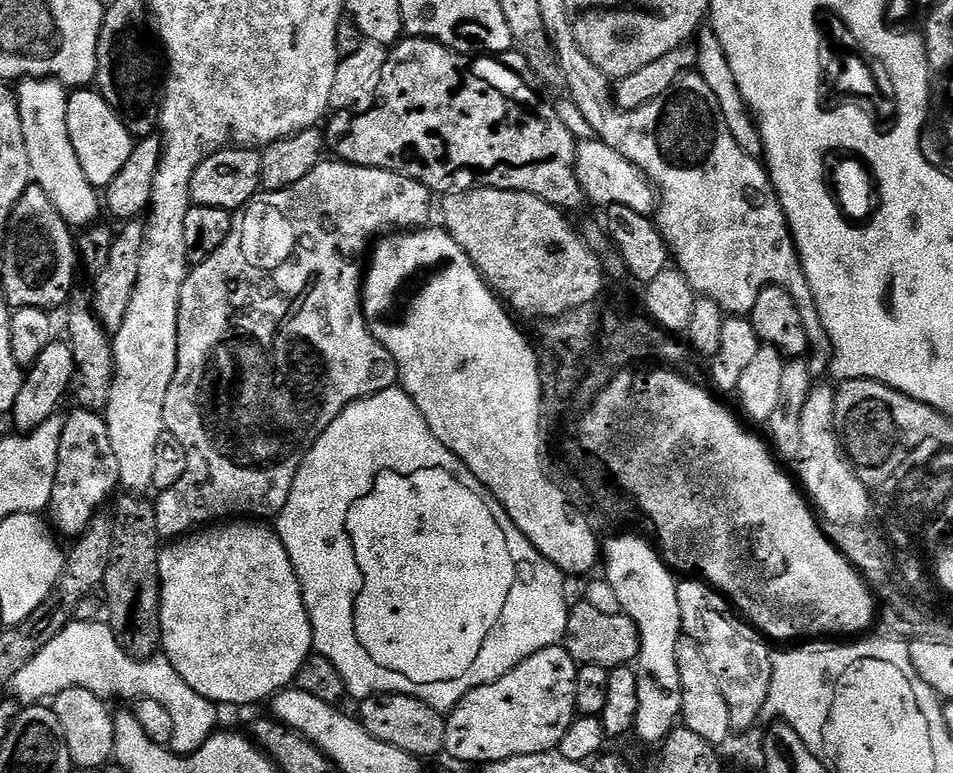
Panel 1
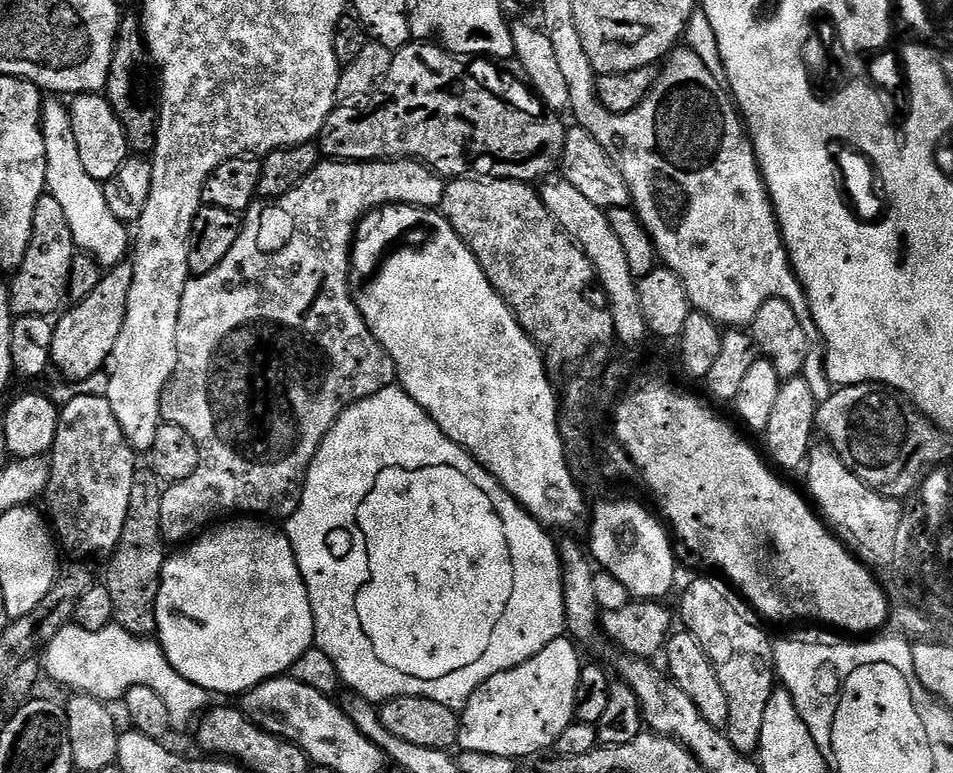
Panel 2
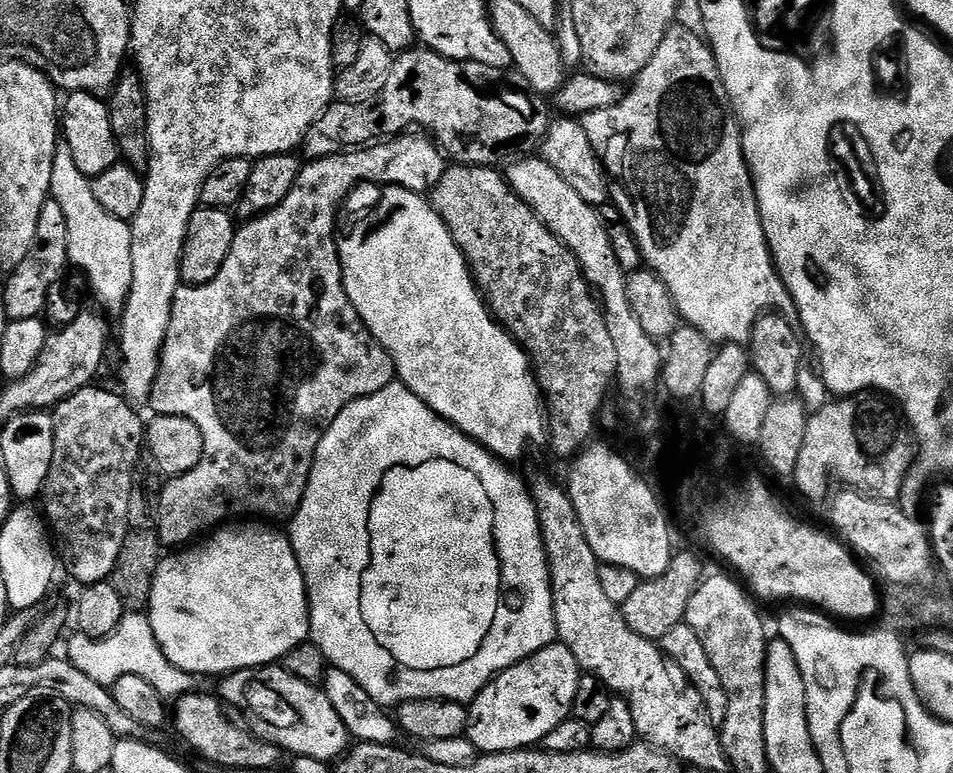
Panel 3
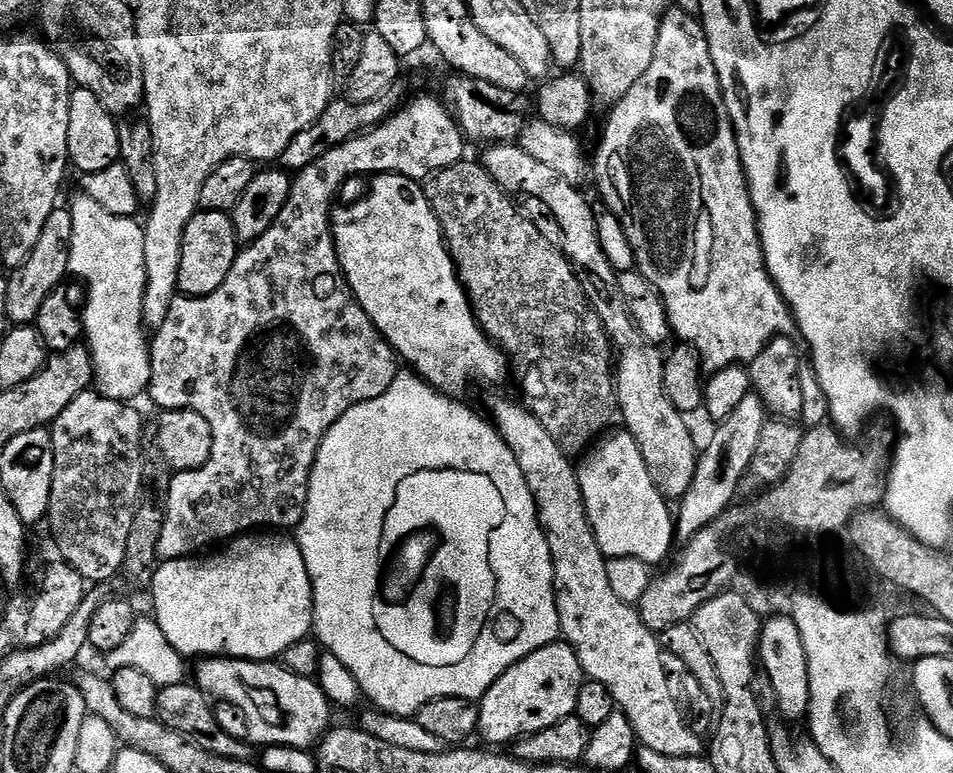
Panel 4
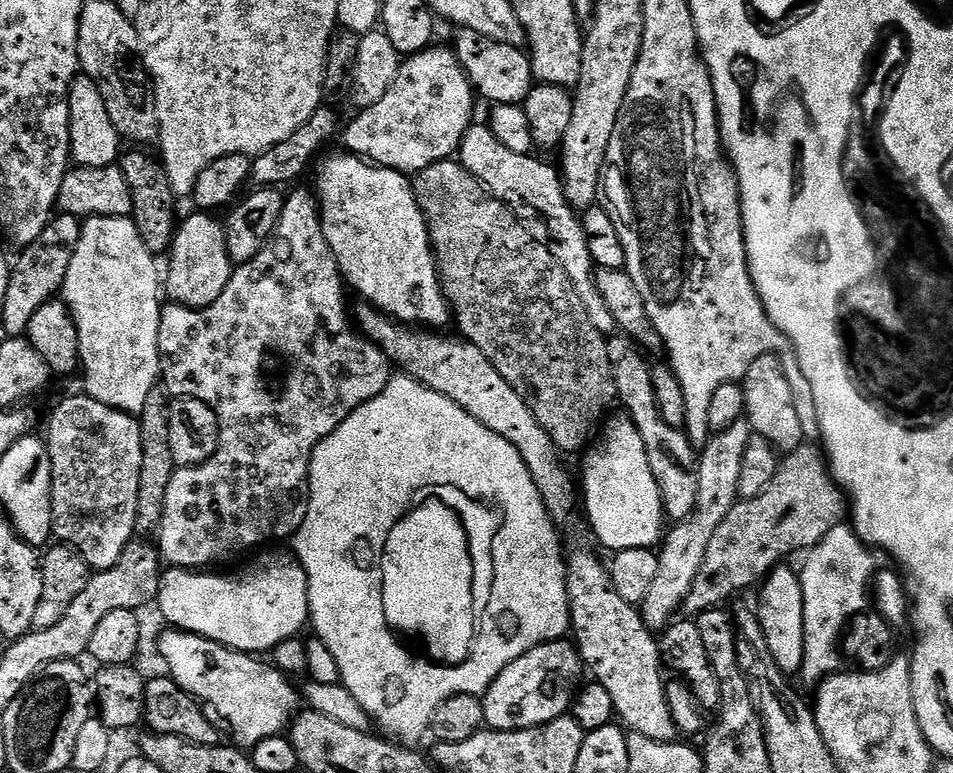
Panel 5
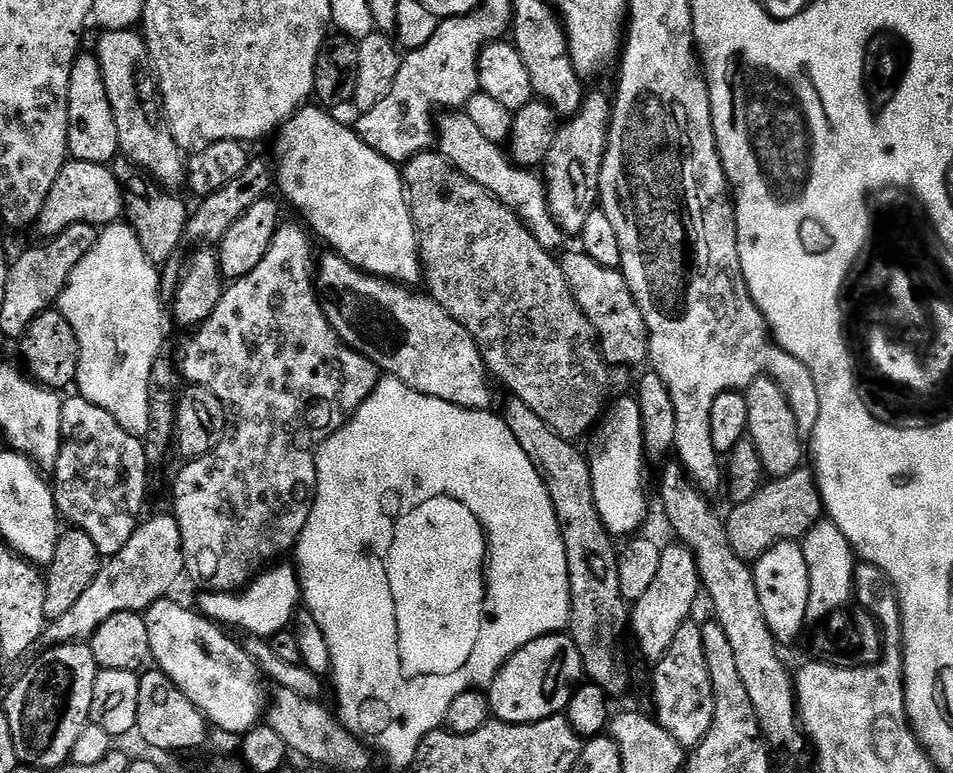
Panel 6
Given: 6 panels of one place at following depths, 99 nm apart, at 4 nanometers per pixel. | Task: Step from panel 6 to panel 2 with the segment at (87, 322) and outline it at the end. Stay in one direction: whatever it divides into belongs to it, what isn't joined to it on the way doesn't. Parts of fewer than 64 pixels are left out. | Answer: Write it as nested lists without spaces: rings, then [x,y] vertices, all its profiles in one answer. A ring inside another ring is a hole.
[[[45,99],[44,108],[40,111],[40,125],[44,135],[44,146],[46,148],[46,189],[47,195],[58,198],[62,211],[66,214],[66,222],[70,222],[70,234],[73,245],[90,255],[96,256],[96,260],[101,264],[101,269],[107,270],[121,263],[124,256],[130,252],[130,232],[129,229],[118,218],[114,218],[114,213],[110,211],[110,206],[106,206],[106,194],[101,181],[90,178],[86,174],[86,166],[82,166],[82,158],[78,155],[78,142],[74,142],[74,130],[72,129],[72,113],[67,103],[63,104],[63,99]]]

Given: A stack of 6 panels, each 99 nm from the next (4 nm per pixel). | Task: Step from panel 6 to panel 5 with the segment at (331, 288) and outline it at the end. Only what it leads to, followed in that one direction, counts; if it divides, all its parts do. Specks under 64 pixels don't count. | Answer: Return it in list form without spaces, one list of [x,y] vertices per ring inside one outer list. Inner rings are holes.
[[[360,302],[357,305],[354,320],[360,335],[382,349],[403,375],[413,376],[430,390],[450,398],[450,402],[462,406],[470,418],[478,418],[486,430],[494,430],[494,434],[506,438],[506,442],[510,442],[510,446],[522,454],[522,462],[526,462],[526,470],[530,470],[530,478],[534,478],[534,486],[538,486],[538,494],[542,494],[542,502],[552,523],[565,533],[574,531],[576,508],[578,512],[577,481],[575,484],[571,474],[564,469],[560,461],[562,453],[548,431],[536,421],[518,390],[514,390],[514,386],[510,386],[510,382],[506,382],[506,378],[494,370],[494,362],[490,362],[490,358],[486,358],[478,346],[469,344],[459,335],[440,336],[444,334],[436,330],[399,323],[373,304]]]

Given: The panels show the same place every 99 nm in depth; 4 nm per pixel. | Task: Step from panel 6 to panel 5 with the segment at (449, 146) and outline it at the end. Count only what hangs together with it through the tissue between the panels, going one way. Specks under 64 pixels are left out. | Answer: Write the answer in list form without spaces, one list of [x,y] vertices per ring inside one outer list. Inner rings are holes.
[[[487,126],[468,128],[458,153],[458,162],[462,167],[489,194],[502,201],[519,220],[523,220],[528,225],[529,234],[545,244],[550,254],[554,254],[558,266],[566,270],[574,290],[578,290],[578,298],[582,298],[582,306],[586,306],[586,315],[590,322],[602,333],[615,333],[617,326],[614,314],[610,314],[610,306],[606,306],[606,298],[602,298],[596,285],[590,250],[586,250],[586,234],[580,225],[581,217],[576,209],[570,206],[570,202],[566,202],[559,171],[553,165],[551,168],[536,159],[535,155],[514,154],[514,150],[502,146],[502,142],[494,138],[491,128]]]

